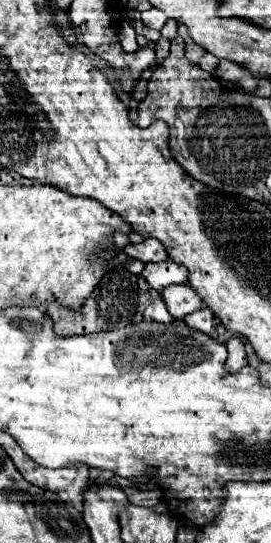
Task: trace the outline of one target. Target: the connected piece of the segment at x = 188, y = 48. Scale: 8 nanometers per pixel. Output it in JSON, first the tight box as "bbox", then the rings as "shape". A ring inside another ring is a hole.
{"bbox":[179,24,205,64],"shape":[[[179,24],[179,36],[183,36],[183,40],[185,40],[185,56],[189,58],[189,62],[197,64],[205,56],[205,50],[191,40],[191,36],[187,32],[187,26],[183,26],[183,24]]]}

